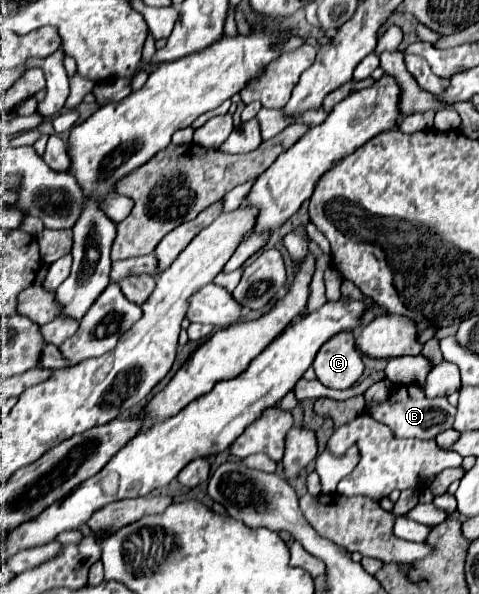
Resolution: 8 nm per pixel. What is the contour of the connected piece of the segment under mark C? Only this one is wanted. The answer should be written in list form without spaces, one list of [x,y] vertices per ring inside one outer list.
[[[346,331],[342,335],[334,335],[328,343],[324,343],[312,367],[322,385],[330,389],[352,387],[364,371],[362,357],[354,347],[352,333]]]

